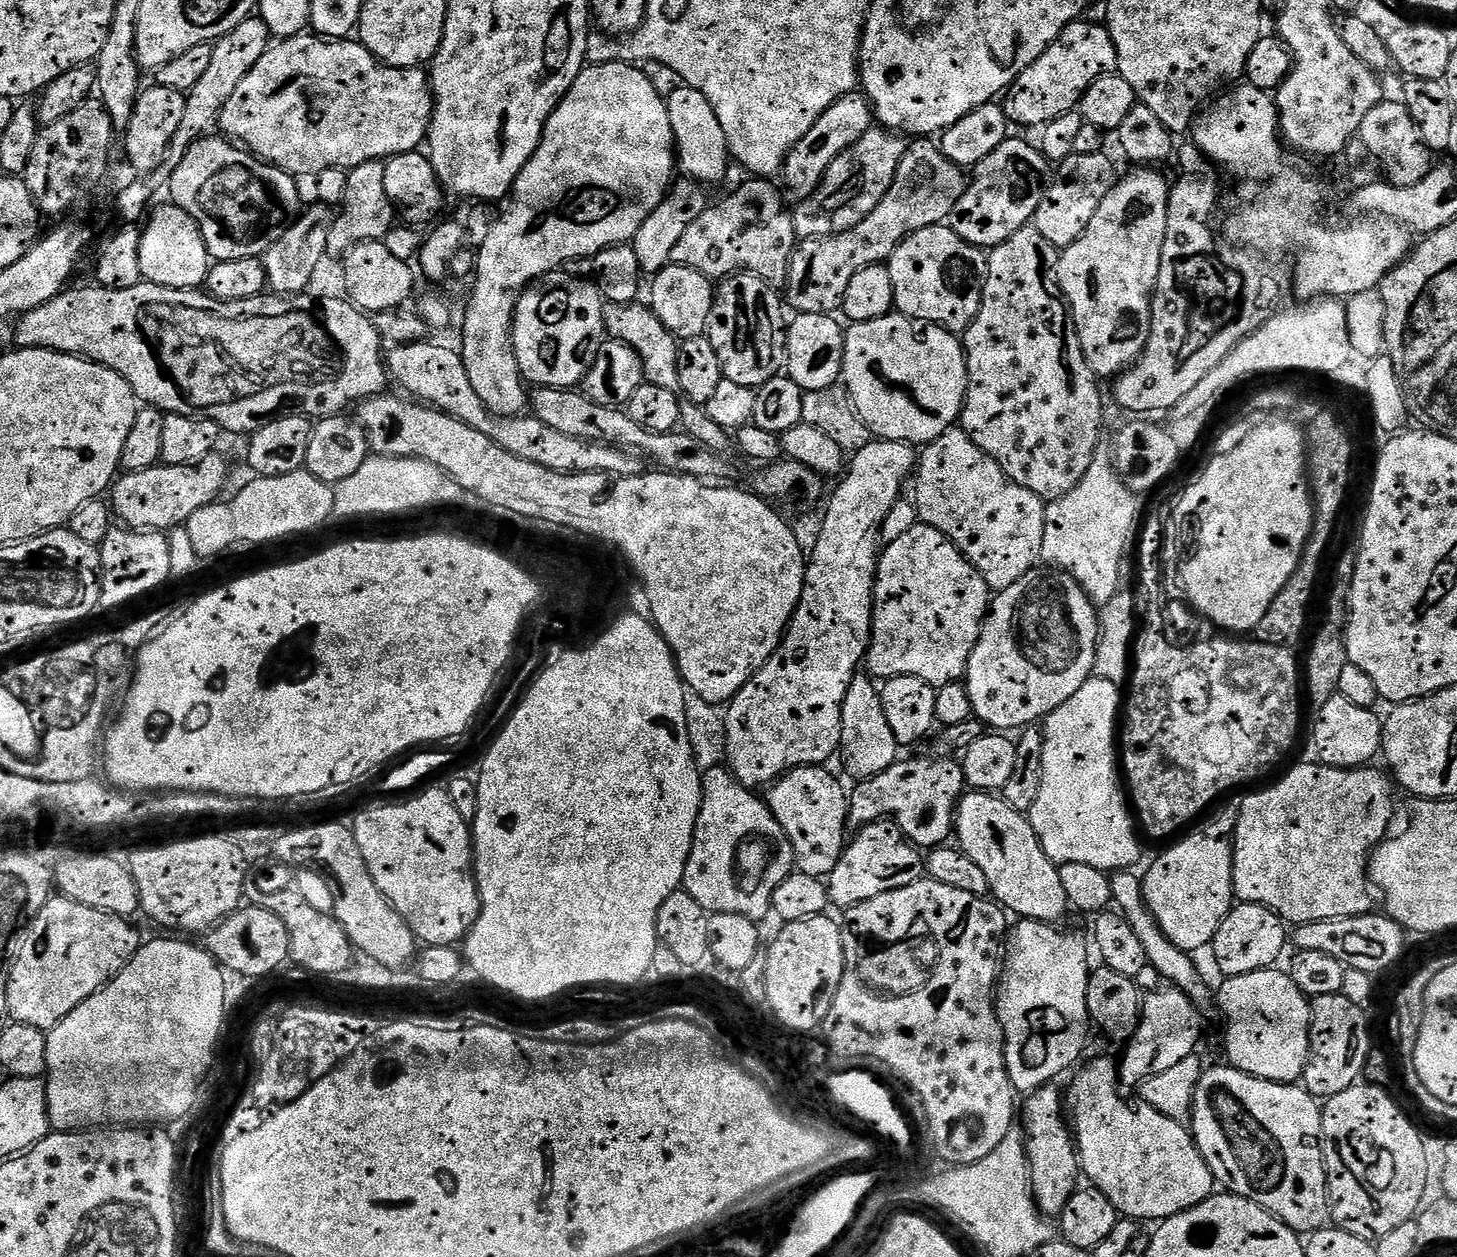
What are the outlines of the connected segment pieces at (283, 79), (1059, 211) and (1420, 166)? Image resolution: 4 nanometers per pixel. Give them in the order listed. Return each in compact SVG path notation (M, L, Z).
M301 34L289 36L273 43L269 47L268 52L262 54L262 58L258 58L258 66L254 66L254 70L250 70L250 74L246 74L246 78L242 78L242 82L238 85L238 90L234 90L234 95L231 96L230 102L226 102L226 106L222 110L218 121L218 128L225 137L239 142L252 155L259 156L260 159L276 165L276 167L284 172L289 172L294 177L303 178L303 176L309 176L309 178L312 178L317 173L326 171L327 168L351 170L362 166L362 162L370 162L371 160L385 161L390 156L397 156L403 152L417 151L427 141L428 128L432 124L433 107L434 101L432 99L430 76L423 67L391 68L389 64L381 64L370 49L365 48L363 44L352 38L329 40L315 34Z
M1072 154L1069 157L1069 160L1061 162L1056 181L1047 185L1044 200L1034 217L1034 226L1042 238L1058 250L1069 248L1083 234L1086 226L1090 226L1090 218L1094 218L1098 206L1102 206L1102 198L1106 198L1114 183L1112 160L1108 154Z
M1381 99L1372 107L1370 114L1362 118L1358 136L1366 144L1371 159L1384 167L1389 184L1417 184L1426 178L1426 174L1430 174L1434 166L1434 154L1426 146L1422 130L1418 130L1418 122L1410 118L1410 110L1406 110L1403 99Z

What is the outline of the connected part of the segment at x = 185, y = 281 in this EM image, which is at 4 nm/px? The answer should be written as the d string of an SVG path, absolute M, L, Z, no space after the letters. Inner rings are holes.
M165 202L156 213L154 212L147 217L140 237L143 279L147 283L167 288L199 289L208 279L210 257L196 220L186 214L186 210L171 202Z

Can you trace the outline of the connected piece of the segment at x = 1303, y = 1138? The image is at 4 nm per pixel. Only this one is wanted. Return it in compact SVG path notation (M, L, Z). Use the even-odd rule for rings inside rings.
M1231 1066L1224 1068L1205 1067L1201 1074L1200 1081L1197 1082L1193 1092L1193 1104L1191 1108L1190 1131L1193 1140L1196 1141L1198 1150L1202 1158L1208 1163L1208 1168L1212 1172L1213 1181L1220 1184L1221 1189L1227 1190L1231 1195L1241 1196L1247 1200L1252 1200L1256 1204L1261 1204L1270 1214L1274 1214L1286 1226L1293 1228L1297 1234L1311 1234L1325 1227L1330 1220L1330 1205L1328 1203L1328 1171L1324 1165L1324 1146L1322 1143L1322 1104L1317 1097L1311 1096L1307 1088L1296 1084L1279 1084L1270 1082L1262 1078L1254 1078L1242 1070Z

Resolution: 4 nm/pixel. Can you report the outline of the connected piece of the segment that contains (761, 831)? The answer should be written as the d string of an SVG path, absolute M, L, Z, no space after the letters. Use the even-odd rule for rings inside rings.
M727 767L712 768L703 773L700 781L702 786L702 802L698 822L694 826L694 838L690 858L686 862L686 874L682 888L694 901L698 902L709 914L742 914L746 918L760 922L764 915L772 912L774 890L782 886L784 879L796 868L794 846L782 830L778 818L772 816L767 803L760 800L755 791L737 782L736 777Z

